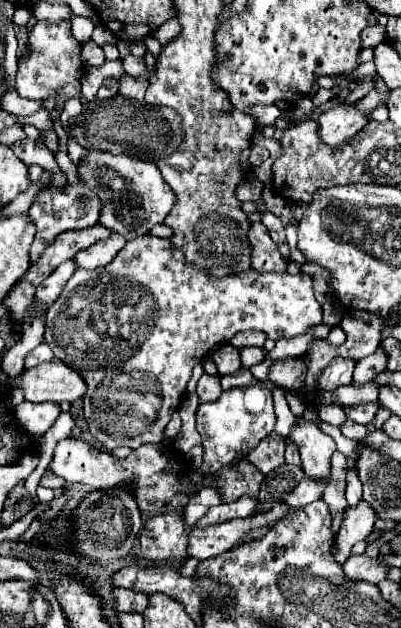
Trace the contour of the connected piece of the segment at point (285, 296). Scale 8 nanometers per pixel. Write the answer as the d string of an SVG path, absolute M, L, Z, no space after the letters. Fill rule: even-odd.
M144 234L138 240L130 240L112 264L96 270L78 268L74 272L62 296L48 308L44 338L58 360L84 376L88 384L84 396L88 430L106 450L112 450L118 446L138 448L146 442L158 444L164 440L164 428L186 392L192 368L200 364L218 342L228 342L242 330L260 330L272 340L292 338L320 322L322 306L314 298L312 278L308 274L260 274L250 268L234 276L214 278L188 262L184 252L170 240ZM114 304L124 312L122 320Z

